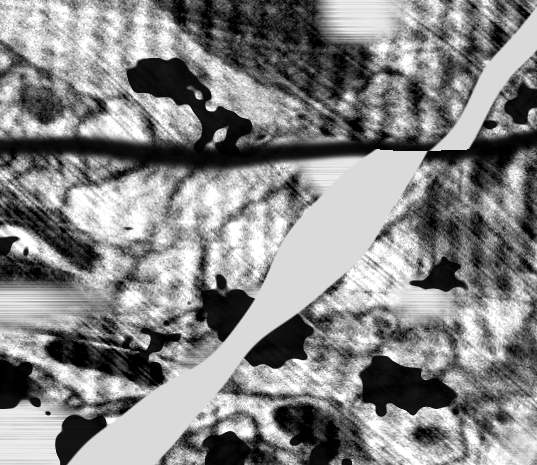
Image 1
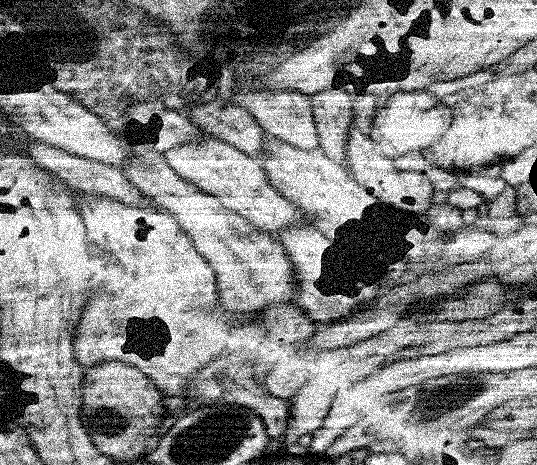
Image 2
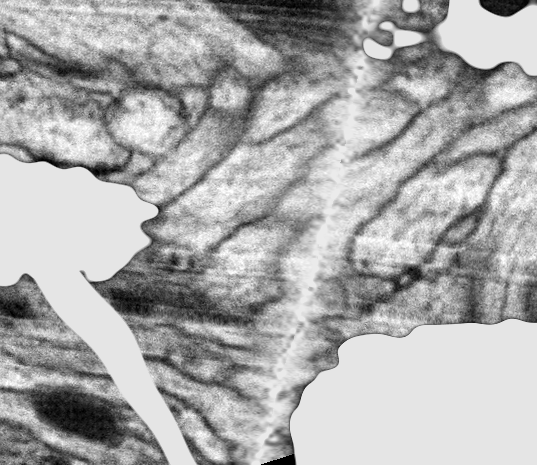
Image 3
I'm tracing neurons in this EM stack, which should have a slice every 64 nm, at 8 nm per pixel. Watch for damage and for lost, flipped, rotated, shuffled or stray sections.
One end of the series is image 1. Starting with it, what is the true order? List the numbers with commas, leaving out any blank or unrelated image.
1, 2, 3

